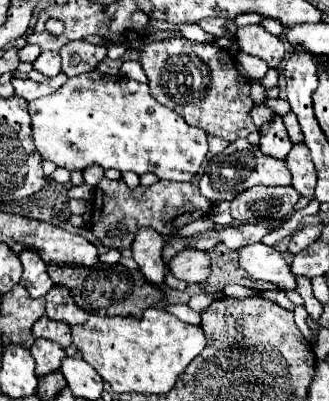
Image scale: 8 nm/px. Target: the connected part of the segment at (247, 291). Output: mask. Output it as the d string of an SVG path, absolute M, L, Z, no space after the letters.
M229 284L224 288L224 293L228 297L246 298L260 296L259 291L254 288L248 288L237 284Z

